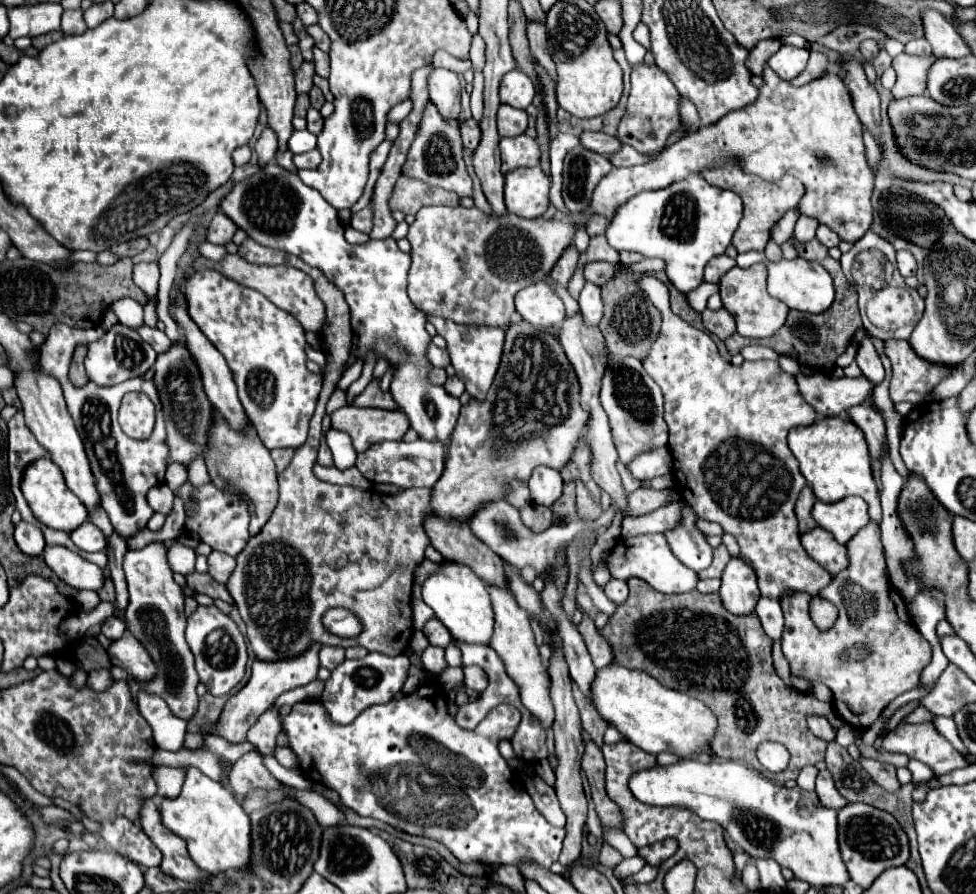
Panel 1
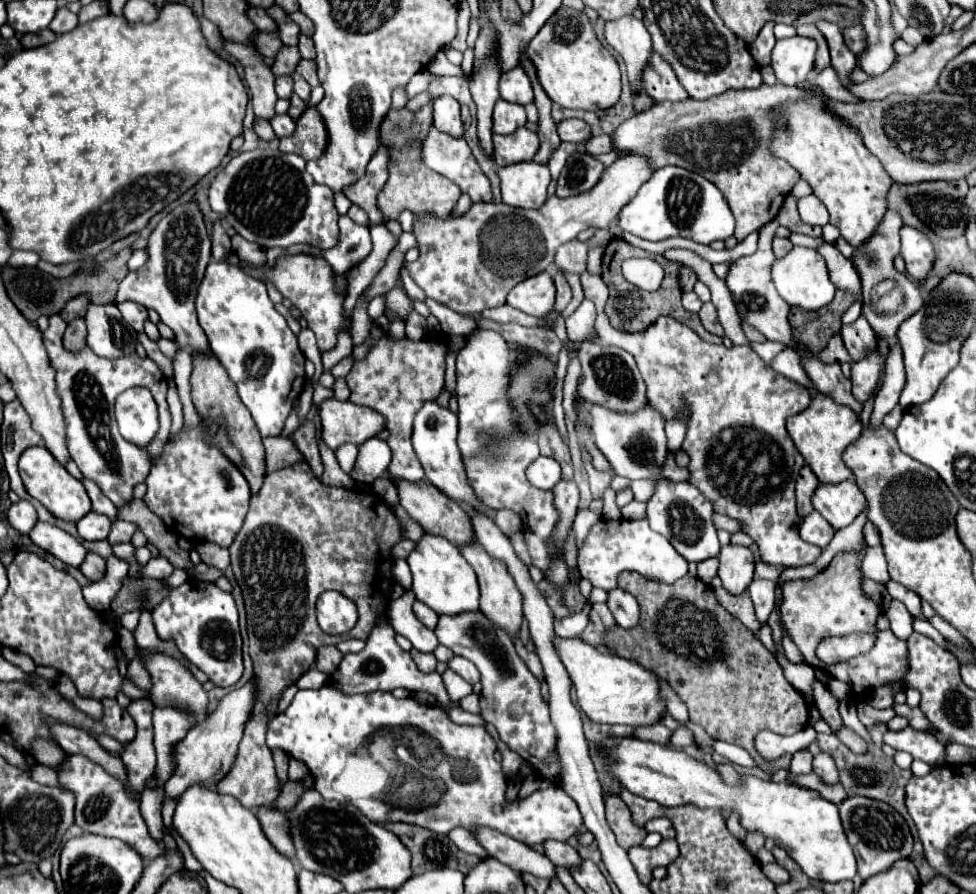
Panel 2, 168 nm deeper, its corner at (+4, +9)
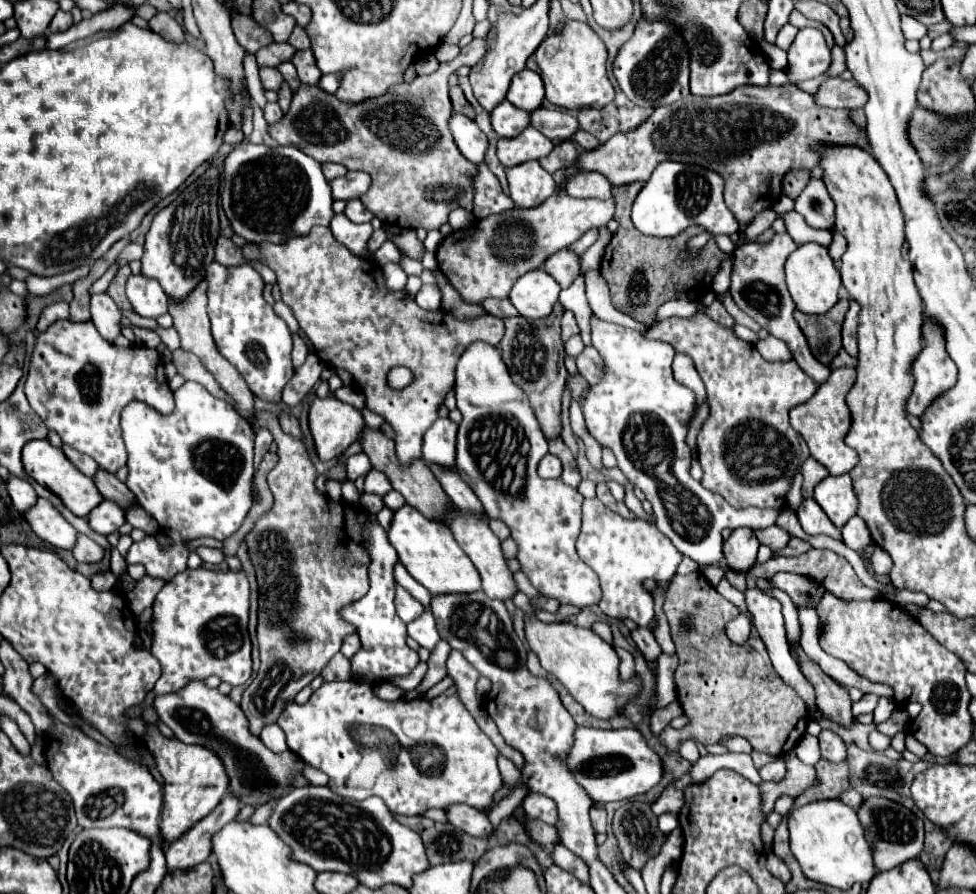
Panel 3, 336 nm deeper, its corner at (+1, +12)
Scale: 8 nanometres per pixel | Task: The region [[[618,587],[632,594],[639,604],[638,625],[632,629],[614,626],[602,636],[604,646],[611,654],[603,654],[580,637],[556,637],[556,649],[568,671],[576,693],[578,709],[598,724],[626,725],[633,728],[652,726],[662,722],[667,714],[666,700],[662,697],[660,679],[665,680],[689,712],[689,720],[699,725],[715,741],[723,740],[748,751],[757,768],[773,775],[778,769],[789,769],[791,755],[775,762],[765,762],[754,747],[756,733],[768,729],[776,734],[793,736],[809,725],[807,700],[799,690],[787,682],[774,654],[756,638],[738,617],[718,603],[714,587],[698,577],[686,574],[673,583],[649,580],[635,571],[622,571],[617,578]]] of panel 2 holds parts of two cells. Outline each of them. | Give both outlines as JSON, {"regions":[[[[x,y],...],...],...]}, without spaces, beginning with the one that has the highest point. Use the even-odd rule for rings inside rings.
{"regions":[[[[622,571],[617,578],[618,587],[632,594],[639,604],[638,625],[632,629],[614,626],[602,636],[604,646],[621,658],[635,660],[665,680],[689,712],[689,720],[699,725],[715,741],[723,740],[748,751],[757,768],[773,775],[778,769],[789,769],[791,755],[775,762],[765,762],[754,747],[756,733],[768,729],[776,734],[793,736],[809,725],[807,700],[799,690],[787,682],[774,654],[756,638],[738,617],[718,603],[714,587],[698,577],[686,574],[673,583],[649,580],[635,571]]],[[[580,637],[555,639],[560,660],[568,671],[576,693],[578,709],[598,724],[626,725],[633,728],[662,722],[667,714],[659,676],[652,670],[621,656],[603,654]]]]}

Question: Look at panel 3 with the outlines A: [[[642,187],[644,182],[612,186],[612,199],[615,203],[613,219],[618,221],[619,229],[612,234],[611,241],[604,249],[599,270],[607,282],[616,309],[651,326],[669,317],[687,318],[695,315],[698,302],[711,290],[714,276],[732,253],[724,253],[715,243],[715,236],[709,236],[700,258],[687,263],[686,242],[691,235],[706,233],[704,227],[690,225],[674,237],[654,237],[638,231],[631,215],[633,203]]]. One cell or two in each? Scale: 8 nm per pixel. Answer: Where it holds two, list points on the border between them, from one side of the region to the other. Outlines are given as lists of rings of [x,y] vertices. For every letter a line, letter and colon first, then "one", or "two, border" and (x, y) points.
A: two, border (698, 301), (688, 297), (667, 300), (656, 311), (655, 320), (657, 322)

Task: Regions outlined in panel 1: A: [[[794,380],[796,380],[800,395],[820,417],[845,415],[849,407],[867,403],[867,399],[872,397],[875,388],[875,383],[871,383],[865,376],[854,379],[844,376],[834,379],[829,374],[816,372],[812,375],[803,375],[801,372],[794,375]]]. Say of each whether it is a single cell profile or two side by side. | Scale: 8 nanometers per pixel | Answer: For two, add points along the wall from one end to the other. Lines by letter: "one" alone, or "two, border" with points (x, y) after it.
A: one

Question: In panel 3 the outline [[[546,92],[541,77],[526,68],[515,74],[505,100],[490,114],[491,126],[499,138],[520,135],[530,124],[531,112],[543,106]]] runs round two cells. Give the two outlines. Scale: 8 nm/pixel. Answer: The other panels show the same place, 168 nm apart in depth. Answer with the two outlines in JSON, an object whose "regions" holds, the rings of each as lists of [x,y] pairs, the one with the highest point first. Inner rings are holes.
{"regions":[[[[526,68],[513,76],[506,98],[531,114],[543,106],[546,98],[544,83],[538,73]]],[[[505,98],[491,111],[490,121],[499,138],[511,139],[529,126],[530,114]]]]}

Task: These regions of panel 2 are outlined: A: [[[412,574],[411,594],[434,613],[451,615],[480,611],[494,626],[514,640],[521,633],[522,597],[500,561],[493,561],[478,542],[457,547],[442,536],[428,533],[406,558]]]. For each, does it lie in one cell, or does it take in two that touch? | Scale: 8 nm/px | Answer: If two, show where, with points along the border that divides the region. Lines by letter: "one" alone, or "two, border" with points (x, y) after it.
A: two, border (459, 547), (461, 555), (473, 569), (476, 576), (479, 590), (479, 610)

